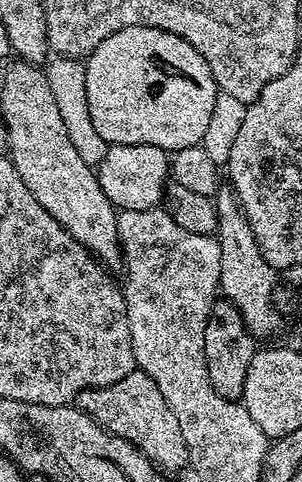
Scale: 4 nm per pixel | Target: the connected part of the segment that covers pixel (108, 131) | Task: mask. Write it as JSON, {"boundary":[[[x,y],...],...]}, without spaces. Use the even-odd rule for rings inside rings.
{"boundary":[[[135,25],[127,29],[119,29],[119,33],[111,33],[111,37],[107,37],[107,41],[100,43],[84,60],[84,64],[87,73],[87,109],[91,109],[91,121],[95,121],[95,129],[99,132],[99,137],[103,137],[106,145],[116,145],[118,147],[131,145],[132,147],[146,149],[158,147],[161,151],[172,153],[179,149],[198,146],[203,133],[207,133],[207,124],[211,121],[211,112],[215,110],[215,97],[219,94],[217,83],[213,80],[213,74],[207,65],[207,61],[198,53],[195,45],[183,41],[183,37],[147,25]]]}

